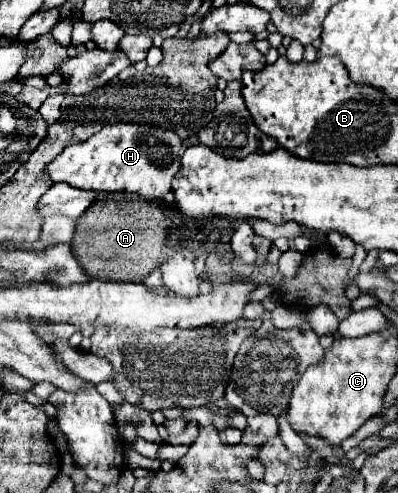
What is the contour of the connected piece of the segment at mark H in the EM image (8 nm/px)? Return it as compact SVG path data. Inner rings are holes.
M113 123L87 141L69 145L47 165L53 183L69 183L79 189L125 191L145 199L163 199L171 191L171 181L179 171L183 139L175 131L141 123Z

